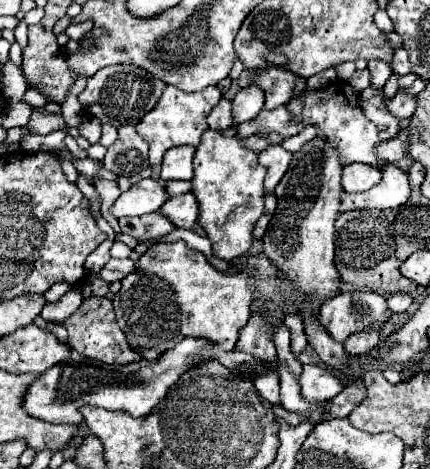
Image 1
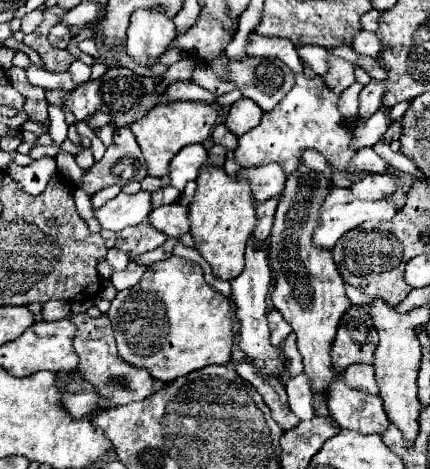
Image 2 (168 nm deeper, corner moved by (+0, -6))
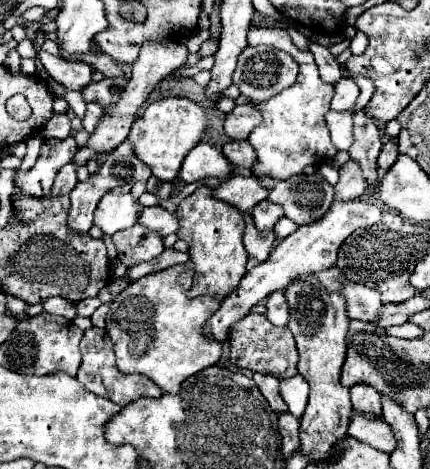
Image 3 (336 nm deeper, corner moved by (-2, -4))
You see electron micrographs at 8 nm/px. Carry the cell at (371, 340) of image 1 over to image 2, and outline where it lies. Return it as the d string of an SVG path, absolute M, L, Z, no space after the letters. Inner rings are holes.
M360 362L360 364L352 364L346 368L346 382L352 388L364 390L368 394L378 394L378 386L376 386L376 378L374 378L374 366Z

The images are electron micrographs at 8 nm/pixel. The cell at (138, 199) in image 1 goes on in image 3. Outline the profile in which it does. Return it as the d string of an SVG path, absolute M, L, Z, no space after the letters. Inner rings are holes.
M104 194L94 212L94 224L108 236L130 228L138 222L140 204L134 202L132 194Z

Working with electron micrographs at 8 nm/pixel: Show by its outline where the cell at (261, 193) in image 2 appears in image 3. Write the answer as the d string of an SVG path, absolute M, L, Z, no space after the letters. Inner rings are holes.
M234 174L224 184L212 190L212 198L224 200L242 212L252 210L258 202L266 200L266 196L268 190L260 184L256 176L240 176L240 174Z

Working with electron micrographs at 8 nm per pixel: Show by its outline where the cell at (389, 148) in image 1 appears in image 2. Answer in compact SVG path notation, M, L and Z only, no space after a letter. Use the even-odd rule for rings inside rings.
M360 148L354 156L354 160L350 162L350 170L354 174L362 174L362 172L372 172L372 174L382 174L388 170L388 164L382 156L378 156L372 148Z

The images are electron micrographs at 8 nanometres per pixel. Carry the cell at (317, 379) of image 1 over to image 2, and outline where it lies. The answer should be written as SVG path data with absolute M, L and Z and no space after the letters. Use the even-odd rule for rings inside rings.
M306 374L294 376L286 384L286 392L288 392L288 406L300 420L310 420L316 414L314 408L316 394L312 392L310 378L306 378Z

